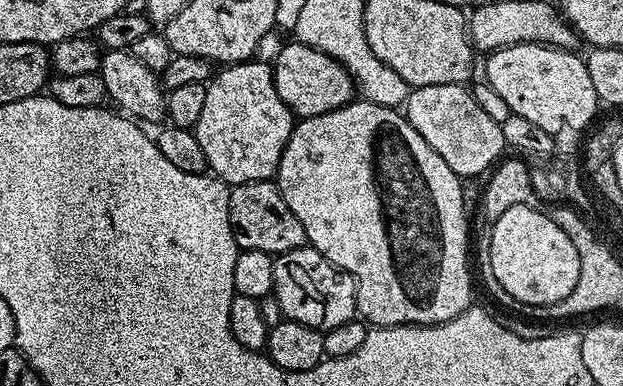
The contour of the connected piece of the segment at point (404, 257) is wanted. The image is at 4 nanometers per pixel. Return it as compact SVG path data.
M352 101L343 107L333 109L329 113L314 115L308 119L299 119L291 131L289 141L281 153L277 186L285 205L293 209L293 217L301 221L307 234L307 243L321 253L340 272L355 278L355 309L371 327L405 327L414 325L424 327L434 323L444 323L457 317L462 311L472 306L471 299L471 267L467 264L467 221L469 214L462 205L463 179L429 145L425 145L425 137L413 129L406 114L393 107L382 107L366 101Z

